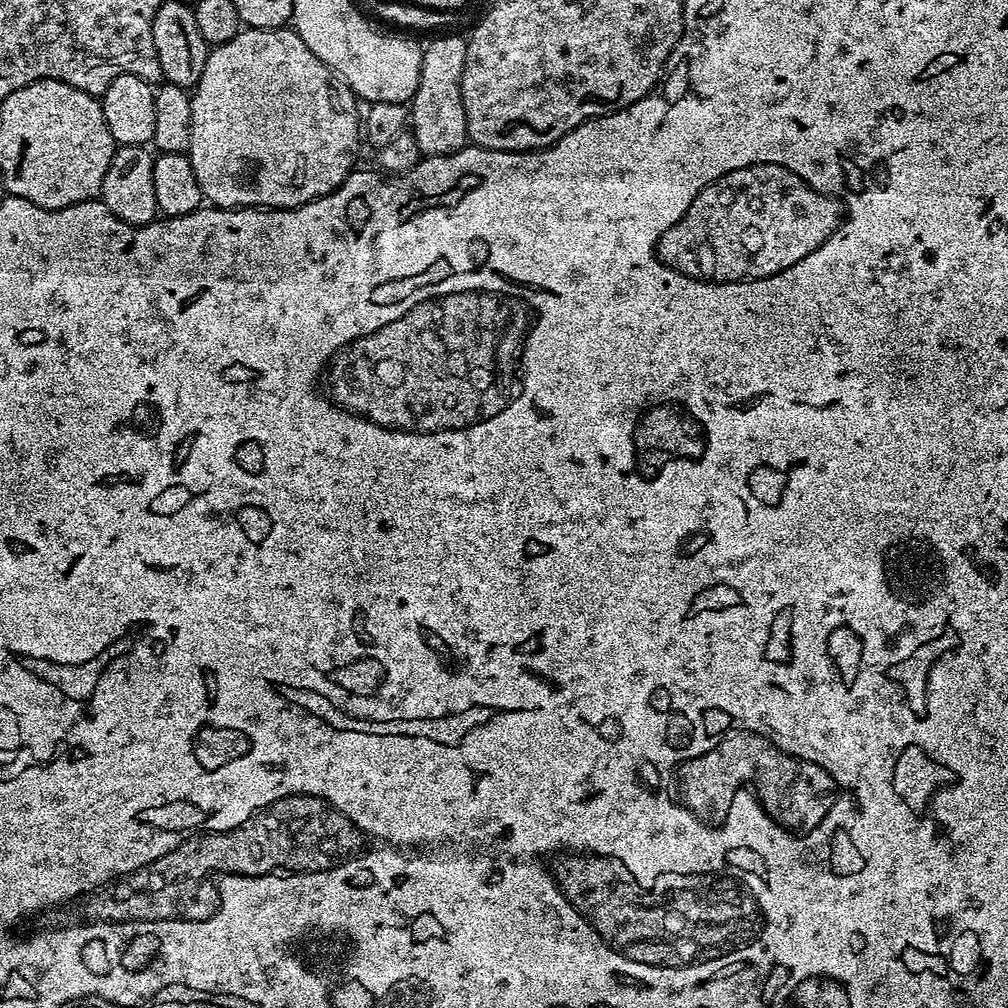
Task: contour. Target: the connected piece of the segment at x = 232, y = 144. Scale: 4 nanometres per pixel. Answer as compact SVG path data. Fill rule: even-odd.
M245 27L230 42L217 44L209 51L202 78L198 78L192 97L192 133L187 150L188 160L194 166L194 178L198 178L200 195L209 205L217 208L259 208L279 210L297 208L309 204L311 200L322 198L333 192L339 184L354 171L356 147L362 144L362 112L356 109L358 98L348 88L348 84L335 72L291 27L266 29Z

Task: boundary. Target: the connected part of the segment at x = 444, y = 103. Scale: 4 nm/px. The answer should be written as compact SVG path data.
M436 34L433 40L423 45L422 70L418 78L418 90L412 95L410 101L410 131L418 142L418 150L424 156L445 156L448 153L456 153L468 142L468 131L466 130L465 107L462 104L462 70L466 66L466 50L468 41L462 35L448 36L452 34Z

